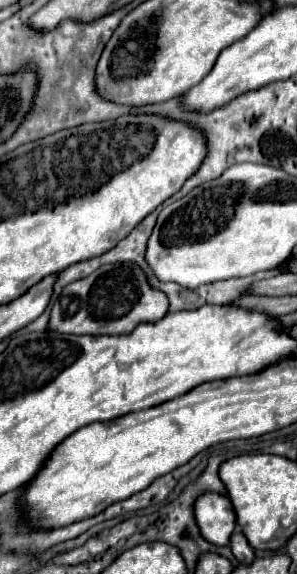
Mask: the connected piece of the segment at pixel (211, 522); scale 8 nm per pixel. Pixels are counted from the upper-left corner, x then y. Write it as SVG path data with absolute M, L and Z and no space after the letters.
M217 492L201 494L193 504L193 516L205 540L215 546L227 546L235 528L235 512L227 496Z

